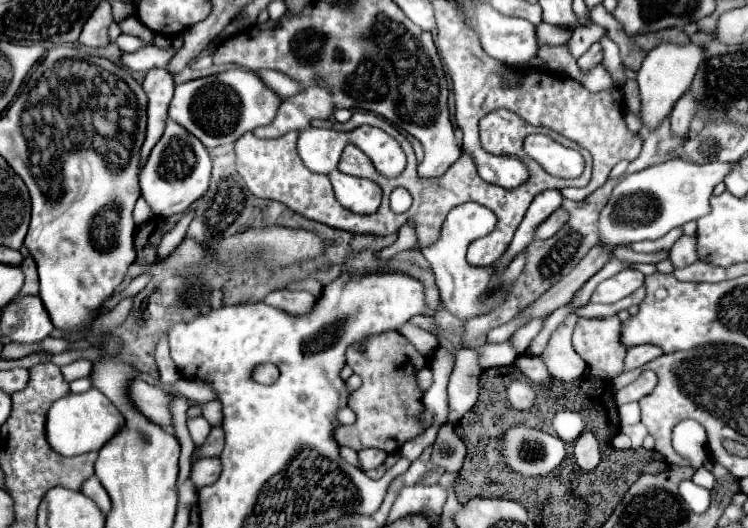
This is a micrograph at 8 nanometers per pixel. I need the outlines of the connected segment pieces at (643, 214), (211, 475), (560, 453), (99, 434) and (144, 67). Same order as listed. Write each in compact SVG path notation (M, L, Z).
M679 158L625 176L615 186L607 206L599 214L599 240L607 246L633 244L639 240L657 240L669 230L705 216L709 210L709 198L713 194L713 188L725 178L729 170L731 164L693 164Z
M201 458L191 468L191 482L201 488L205 484L211 484L221 474L221 462L219 458Z
M525 424L509 428L501 436L501 444L507 466L531 478L553 472L567 454L563 440Z
M91 388L83 394L69 394L57 400L47 412L47 440L53 450L63 456L77 456L90 451L99 451L117 430L125 428L125 416L101 394L97 388Z
M151 44L151 46L137 50L137 52L131 52L131 54L123 52L119 58L119 66L123 66L129 72L147 72L151 68L167 66L169 60L173 58L173 54L175 54L173 46L167 50L161 50L161 48L155 48Z

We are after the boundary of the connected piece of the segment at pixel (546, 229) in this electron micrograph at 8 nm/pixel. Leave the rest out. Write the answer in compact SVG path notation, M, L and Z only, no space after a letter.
M563 208L555 210L555 214L551 214L537 230L535 230L535 238L537 240L545 240L549 236L553 236L555 232L561 230L561 226L567 222L567 212Z

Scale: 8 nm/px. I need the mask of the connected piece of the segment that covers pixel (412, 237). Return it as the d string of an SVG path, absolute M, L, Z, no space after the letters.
M407 222L407 224L401 226L397 240L381 252L381 258L391 258L391 256L395 256L395 254L399 254L399 252L403 252L403 250L413 250L415 246L417 246L415 226L413 226L411 222Z

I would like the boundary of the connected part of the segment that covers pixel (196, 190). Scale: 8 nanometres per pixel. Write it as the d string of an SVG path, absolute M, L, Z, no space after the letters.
M171 118L165 122L165 132L161 140L155 144L155 148L149 154L147 164L139 172L139 184L141 194L149 202L155 216L167 218L173 214L185 212L195 200L205 196L211 184L211 158L205 146L201 146L199 138L193 138L189 130L183 126L177 126Z

